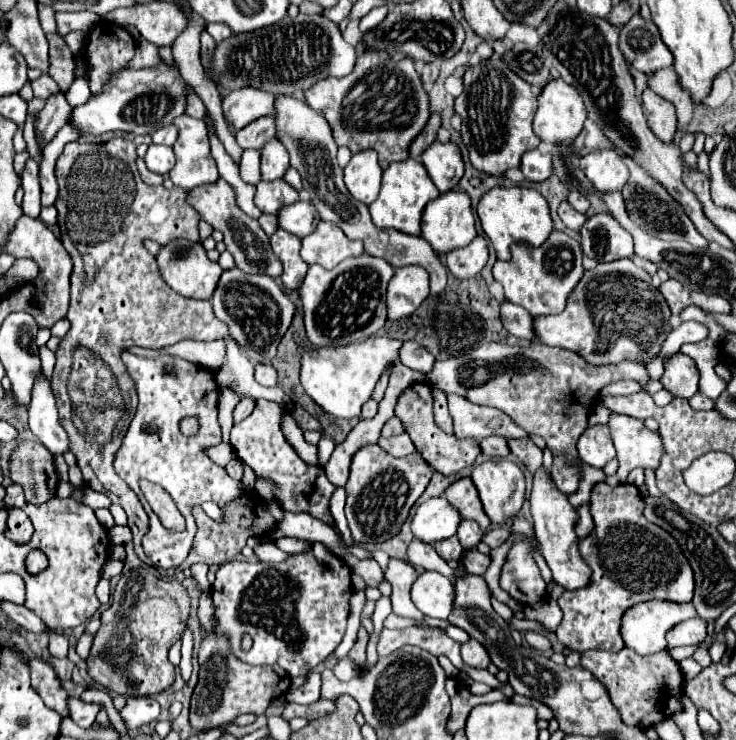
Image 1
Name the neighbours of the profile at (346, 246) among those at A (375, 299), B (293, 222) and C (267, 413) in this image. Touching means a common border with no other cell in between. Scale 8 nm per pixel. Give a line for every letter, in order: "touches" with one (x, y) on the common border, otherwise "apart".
A: touches (337, 265)
B: touches (313, 231)
C: apart

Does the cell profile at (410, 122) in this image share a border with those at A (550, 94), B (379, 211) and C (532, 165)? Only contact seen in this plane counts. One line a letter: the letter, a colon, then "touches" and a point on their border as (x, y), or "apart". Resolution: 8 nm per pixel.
A: apart
B: touches (395, 162)
C: apart

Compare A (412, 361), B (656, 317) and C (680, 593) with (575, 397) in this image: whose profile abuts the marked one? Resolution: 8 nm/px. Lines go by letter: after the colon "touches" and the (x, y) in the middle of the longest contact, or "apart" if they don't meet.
A: touches (432, 368)
B: touches (587, 361)
C: touches (593, 486)

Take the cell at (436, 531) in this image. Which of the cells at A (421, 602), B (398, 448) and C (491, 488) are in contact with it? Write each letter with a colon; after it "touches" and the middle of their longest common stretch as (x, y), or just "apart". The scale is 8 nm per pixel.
A: apart
B: apart
C: apart

